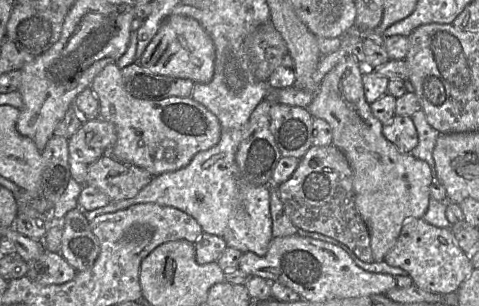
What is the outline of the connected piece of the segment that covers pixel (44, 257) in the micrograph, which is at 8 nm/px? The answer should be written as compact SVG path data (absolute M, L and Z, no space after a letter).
M44 252L37 258L27 262L26 276L40 285L61 285L76 277L77 271L64 259L60 252Z

